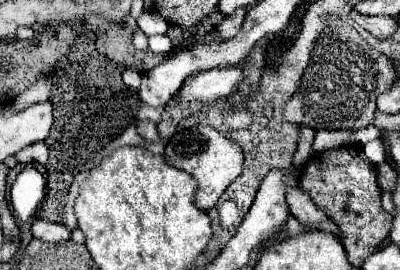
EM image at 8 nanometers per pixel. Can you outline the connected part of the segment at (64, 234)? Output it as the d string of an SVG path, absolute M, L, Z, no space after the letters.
M33 220L31 232L35 238L49 242L49 244L59 244L71 238L71 230L65 224L57 224L57 222L47 222L47 220Z

